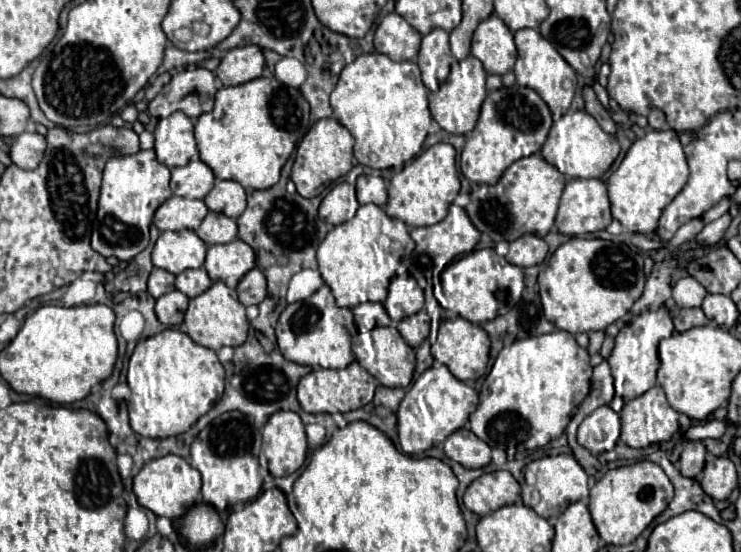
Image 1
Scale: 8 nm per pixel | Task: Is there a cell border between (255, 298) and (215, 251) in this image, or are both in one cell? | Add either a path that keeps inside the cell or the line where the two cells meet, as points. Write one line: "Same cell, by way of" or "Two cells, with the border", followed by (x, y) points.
Two cells, with the border (236, 288), (239, 284), (239, 281), (249, 271), (251, 271), (251, 269), (254, 269), (256, 266)

